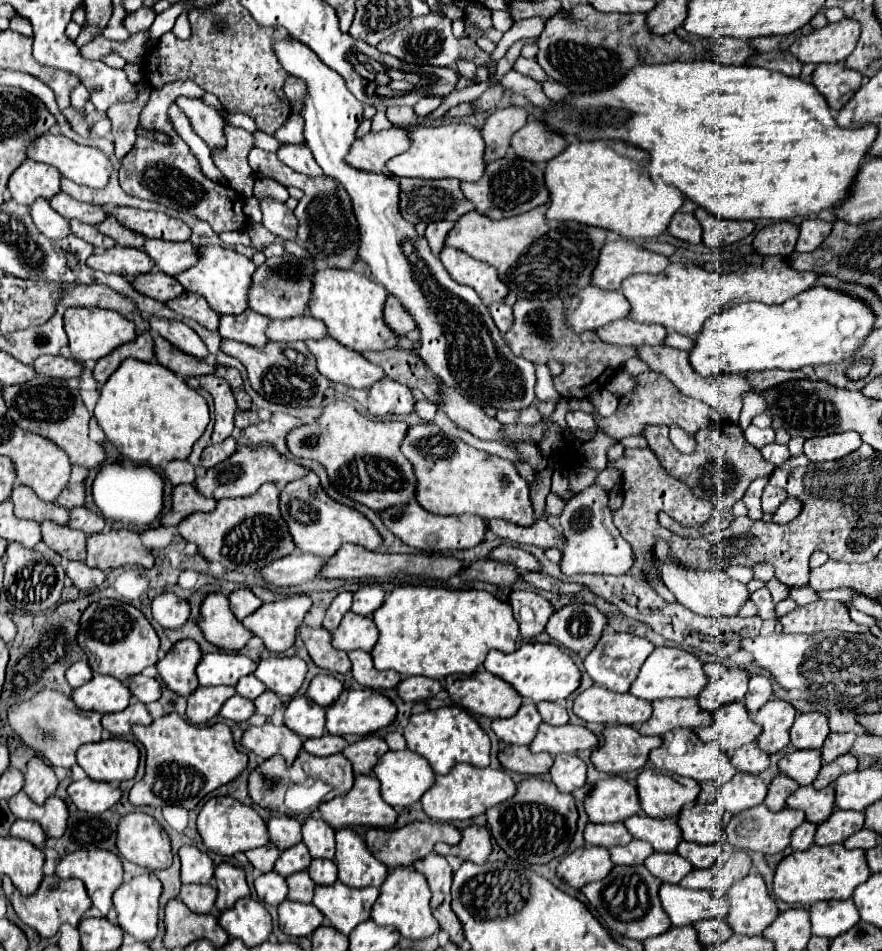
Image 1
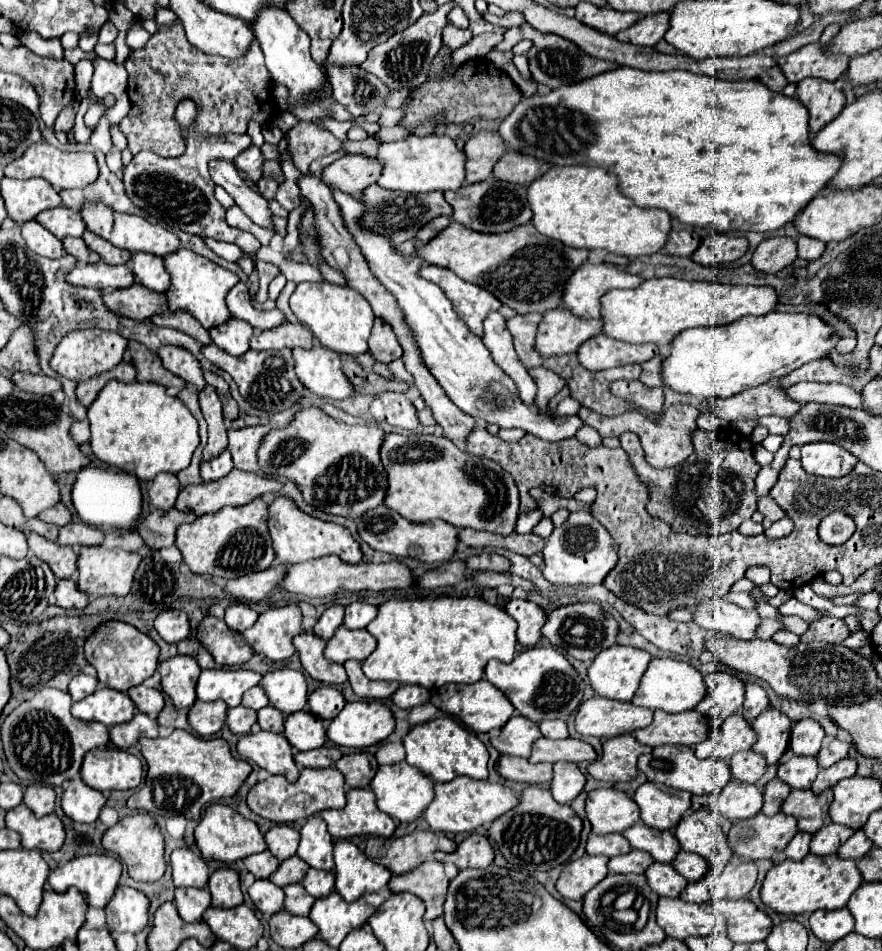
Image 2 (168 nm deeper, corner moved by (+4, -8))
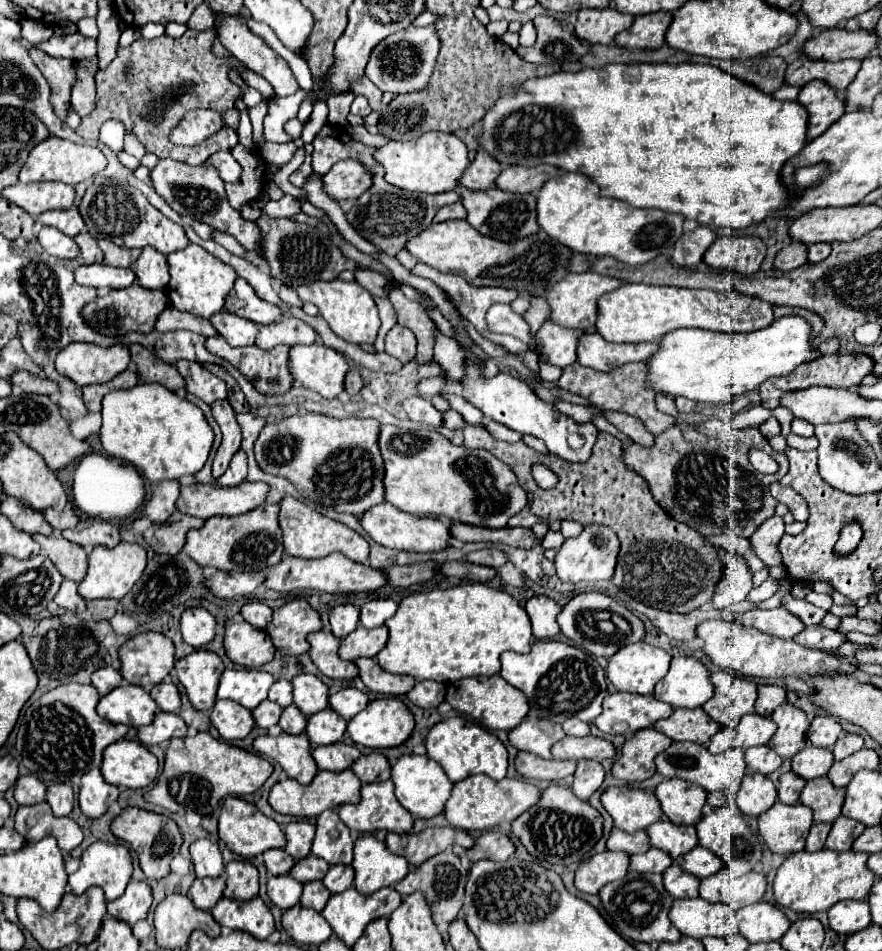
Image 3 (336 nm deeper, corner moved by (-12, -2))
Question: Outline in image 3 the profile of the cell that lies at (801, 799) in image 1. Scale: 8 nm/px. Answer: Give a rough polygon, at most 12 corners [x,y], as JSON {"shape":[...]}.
{"shape":[[828,778],[806,782],[800,802],[814,822],[832,824],[842,814],[846,790]]}

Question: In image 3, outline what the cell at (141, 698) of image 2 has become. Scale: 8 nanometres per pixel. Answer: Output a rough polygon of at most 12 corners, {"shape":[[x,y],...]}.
{"shape":[[170,680],[156,684],[150,696],[164,712],[180,708],[180,692]]}

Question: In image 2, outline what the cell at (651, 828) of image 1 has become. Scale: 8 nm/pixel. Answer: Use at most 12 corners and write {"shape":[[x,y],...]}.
{"shape":[[638,822],[624,836],[656,862],[672,862],[680,852],[676,836]]}

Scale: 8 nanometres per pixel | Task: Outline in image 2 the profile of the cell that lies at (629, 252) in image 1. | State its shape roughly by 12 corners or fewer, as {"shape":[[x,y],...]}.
{"shape":[[586,262],[568,278],[562,306],[598,318],[604,292],[640,276]]}

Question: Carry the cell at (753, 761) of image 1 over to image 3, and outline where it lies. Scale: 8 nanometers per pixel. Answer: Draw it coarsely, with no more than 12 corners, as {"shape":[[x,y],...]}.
{"shape":[[770,746],[746,750],[746,764],[754,772],[770,774],[782,758]]}

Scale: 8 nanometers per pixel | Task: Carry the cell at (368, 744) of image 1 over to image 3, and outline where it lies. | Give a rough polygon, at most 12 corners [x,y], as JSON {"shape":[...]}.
{"shape":[[384,754],[360,756],[352,770],[362,784],[390,778]]}

